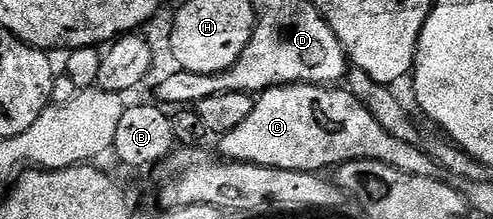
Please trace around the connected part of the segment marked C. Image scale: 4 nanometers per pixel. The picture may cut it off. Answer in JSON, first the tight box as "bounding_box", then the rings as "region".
{"bounding_box":[217,83,452,181],"region":[[[290,83],[271,87],[255,99],[253,113],[249,113],[249,117],[245,117],[245,121],[241,121],[237,129],[229,129],[229,133],[218,136],[217,143],[220,151],[218,154],[224,160],[232,163],[252,163],[269,169],[323,173],[326,172],[326,167],[335,169],[354,159],[372,159],[389,165],[401,173],[409,173],[409,177],[429,177],[444,181],[452,178],[449,169],[443,168],[429,153],[393,137],[392,133],[373,117],[373,113],[351,91],[339,85]]]}

